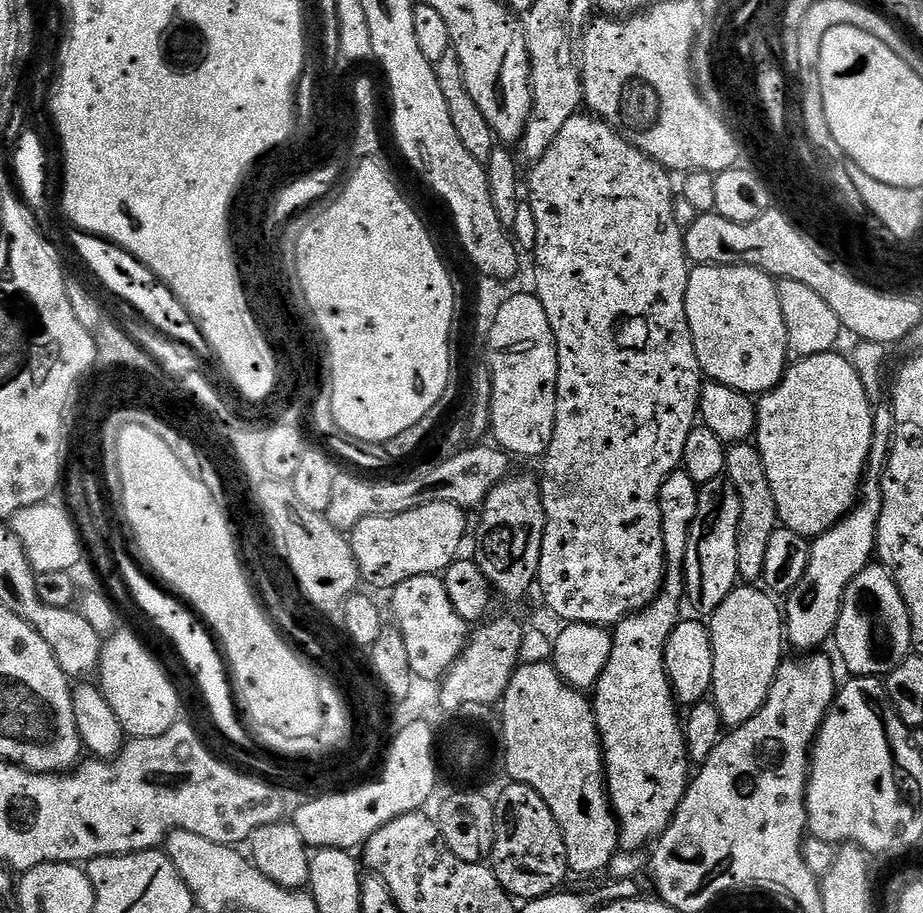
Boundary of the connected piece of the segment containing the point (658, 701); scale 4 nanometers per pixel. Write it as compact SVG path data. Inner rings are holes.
M677 470L662 482L660 491L660 513L662 514L662 542L664 543L664 585L660 592L641 612L627 616L621 624L615 625L612 632L610 662L598 678L591 697L592 709L596 715L596 725L600 731L600 745L604 747L604 779L608 786L608 800L612 803L617 821L622 825L620 848L629 852L639 852L660 837L668 824L676 816L676 811L690 783L690 761L688 747L684 741L682 716L676 713L678 701L668 681L668 671L664 665L664 647L670 634L680 623L680 603L686 600L684 591L684 563L686 546L690 542L690 530L694 514L698 514L700 489L683 470Z

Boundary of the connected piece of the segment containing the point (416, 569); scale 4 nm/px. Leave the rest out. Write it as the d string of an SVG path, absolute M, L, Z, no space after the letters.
M434 502L430 506L418 506L418 510L406 510L406 514L398 514L390 518L366 518L362 522L358 522L358 526L354 526L350 533L352 541L352 550L354 558L360 567L360 578L365 585L373 584L376 588L385 588L391 590L397 588L402 582L406 582L406 578L418 578L419 576L435 576L447 572L448 567L455 562L461 555L460 547L464 544L464 535L468 532L468 520L465 509L454 506L450 502Z

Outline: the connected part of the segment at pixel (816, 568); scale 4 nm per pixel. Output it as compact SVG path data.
M877 407L872 413L872 441L870 442L870 454L868 455L868 467L864 470L864 478L860 486L860 494L856 504L842 517L830 530L823 532L821 536L811 541L808 553L810 562L806 566L806 574L802 574L802 582L794 586L794 590L788 593L786 603L782 608L784 618L784 631L789 645L792 644L800 654L811 654L823 649L824 643L833 639L838 622L838 614L842 610L842 602L850 582L862 574L867 564L873 563L876 550L876 531L878 530L878 518L882 514L882 486L880 481L884 479L884 468L888 464L888 455L892 453L892 435L896 433L896 423L892 417L891 407Z

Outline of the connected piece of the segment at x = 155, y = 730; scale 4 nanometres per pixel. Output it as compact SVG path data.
M116 630L104 640L98 669L98 687L110 702L118 722L122 722L129 737L158 738L166 734L181 719L180 696L164 668L152 657L152 652L132 632Z

